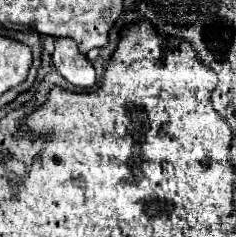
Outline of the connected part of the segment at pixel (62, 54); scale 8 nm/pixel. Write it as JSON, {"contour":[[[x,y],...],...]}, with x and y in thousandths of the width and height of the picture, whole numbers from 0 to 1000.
{"contour":[[[237,160],[220,262],[297,354],[331,371],[390,371],[407,354],[407,304],[390,262],[356,228],[339,228],[305,160]]]}

